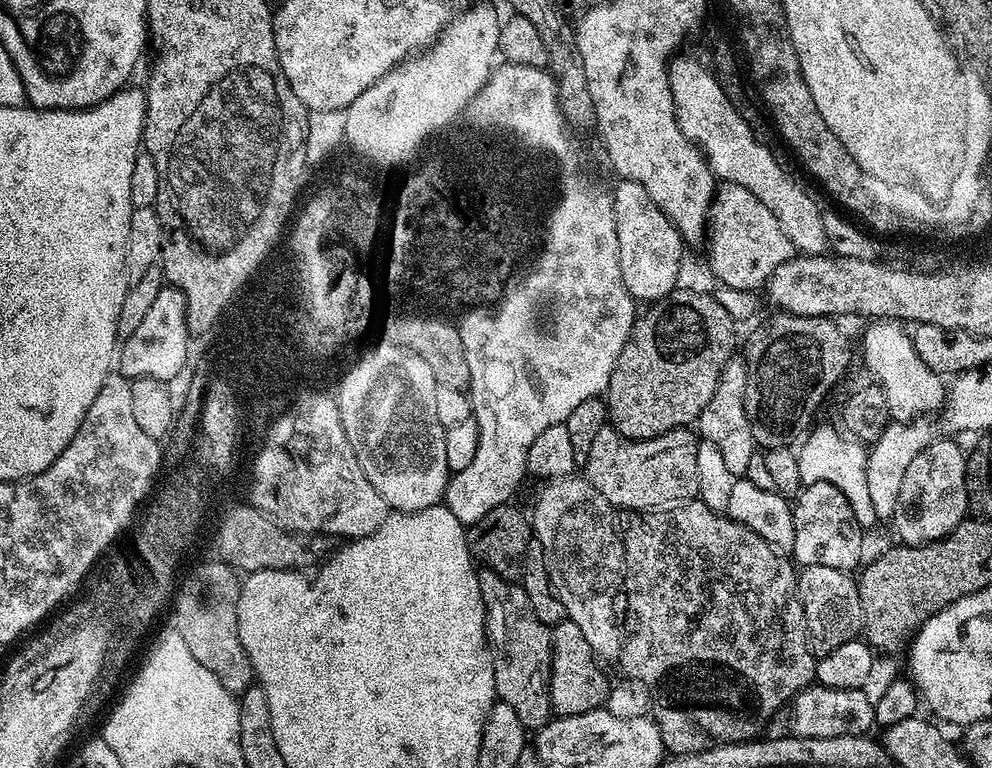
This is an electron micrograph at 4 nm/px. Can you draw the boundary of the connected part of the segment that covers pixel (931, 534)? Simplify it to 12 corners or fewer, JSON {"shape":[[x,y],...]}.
{"shape":[[937,438],[902,474],[890,521],[941,540],[968,512],[966,452]]}

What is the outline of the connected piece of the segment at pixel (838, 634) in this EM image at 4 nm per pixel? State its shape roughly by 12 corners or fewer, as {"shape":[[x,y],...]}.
{"shape":[[801,567],[796,590],[817,657],[863,633],[860,586]]}

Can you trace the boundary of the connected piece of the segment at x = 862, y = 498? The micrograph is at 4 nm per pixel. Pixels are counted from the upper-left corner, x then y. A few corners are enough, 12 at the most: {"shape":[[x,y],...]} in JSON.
{"shape":[[816,426],[798,448],[800,483],[830,482],[861,528],[877,523],[866,487],[868,452]]}

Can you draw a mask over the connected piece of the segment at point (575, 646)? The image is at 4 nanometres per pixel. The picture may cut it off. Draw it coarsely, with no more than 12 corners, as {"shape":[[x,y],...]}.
{"shape":[[552,628],[557,717],[605,707],[610,679],[582,629]]}

